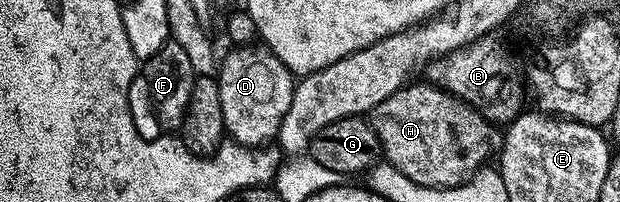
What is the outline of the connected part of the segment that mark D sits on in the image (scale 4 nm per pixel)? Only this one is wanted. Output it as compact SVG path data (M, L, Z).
M242 45L231 52L219 66L223 96L223 116L228 137L238 146L265 148L278 137L295 89L295 76L264 45Z

